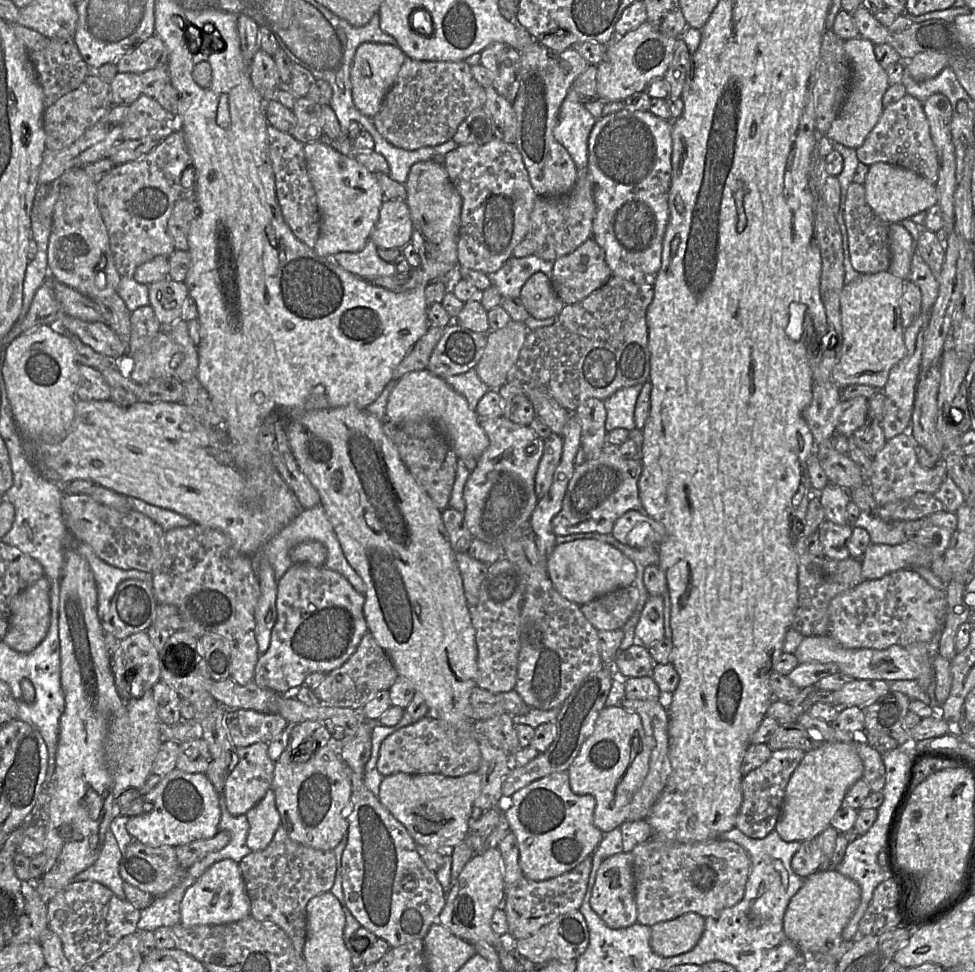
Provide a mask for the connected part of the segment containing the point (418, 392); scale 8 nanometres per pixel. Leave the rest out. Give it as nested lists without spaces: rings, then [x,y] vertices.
[[[427,370],[410,372],[398,382],[388,398],[386,420],[396,424],[433,421],[459,459],[473,458],[477,461],[489,446],[489,438],[480,425],[480,417],[469,408],[466,398],[443,378]]]

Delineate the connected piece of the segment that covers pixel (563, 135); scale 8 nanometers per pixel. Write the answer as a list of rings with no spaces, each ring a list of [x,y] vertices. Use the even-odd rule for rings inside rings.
[[[570,89],[561,104],[553,135],[568,151],[578,170],[587,169],[588,138],[596,120]]]

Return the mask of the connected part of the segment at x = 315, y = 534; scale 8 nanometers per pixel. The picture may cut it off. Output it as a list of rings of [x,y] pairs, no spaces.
[[[316,506],[310,509],[304,509],[300,514],[277,535],[265,543],[262,547],[262,556],[265,556],[274,569],[277,580],[294,564],[290,558],[291,549],[306,540],[315,540],[321,542],[327,549],[327,557],[324,566],[343,575],[354,587],[354,589],[364,594],[366,586],[361,576],[349,564],[334,532],[333,526],[326,515],[322,506]]]

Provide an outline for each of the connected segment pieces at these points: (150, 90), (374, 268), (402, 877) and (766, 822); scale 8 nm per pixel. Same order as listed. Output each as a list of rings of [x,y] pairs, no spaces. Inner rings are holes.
[[[167,64],[141,73],[118,73],[109,83],[113,106],[129,105],[141,96],[156,97],[167,84]]]
[[[369,239],[360,252],[340,252],[331,258],[345,270],[368,282],[398,273],[393,263],[385,262],[379,257],[377,249],[374,242]]]
[[[351,772],[350,777],[351,812],[348,815],[347,845],[343,851],[341,859],[342,890],[346,907],[361,927],[372,932],[377,938],[385,940],[390,948],[398,947],[417,939],[423,940],[430,927],[437,923],[438,916],[445,904],[445,892],[436,877],[436,873],[430,871],[420,858],[416,850],[416,843],[408,833],[407,829],[382,805],[379,799],[366,788],[363,781],[363,774]]]
[[[796,748],[772,751],[765,763],[742,778],[742,803],[735,828],[754,839],[762,839],[775,829],[789,779],[805,754],[804,751]]]

